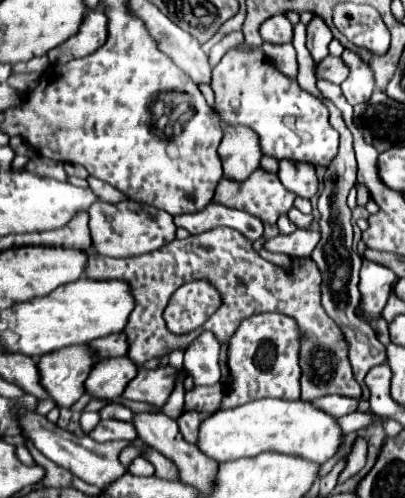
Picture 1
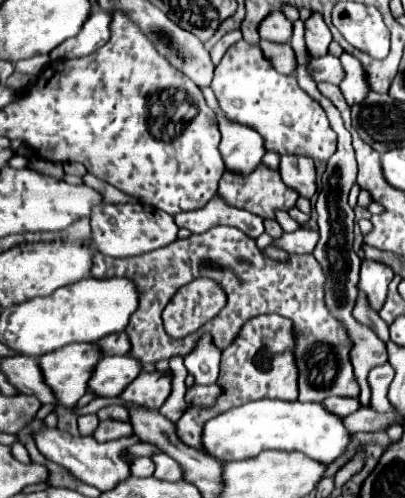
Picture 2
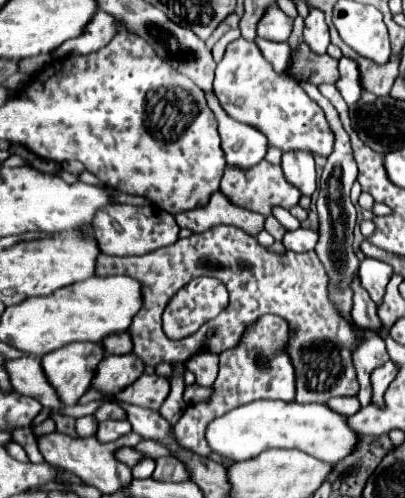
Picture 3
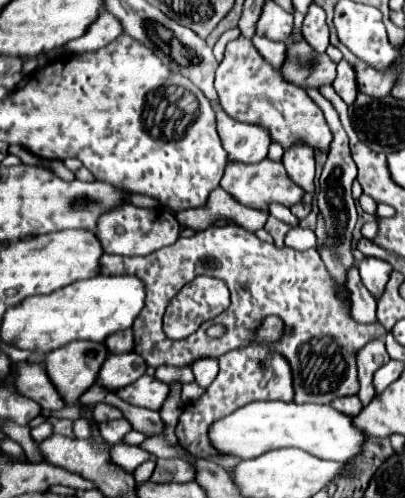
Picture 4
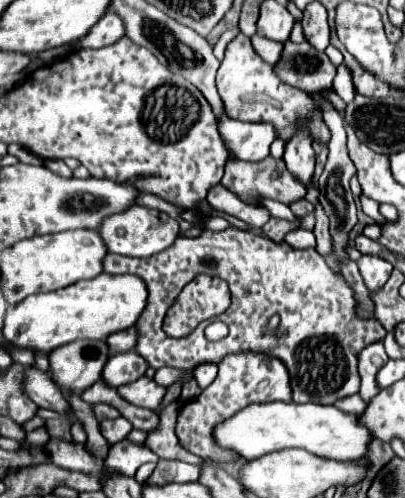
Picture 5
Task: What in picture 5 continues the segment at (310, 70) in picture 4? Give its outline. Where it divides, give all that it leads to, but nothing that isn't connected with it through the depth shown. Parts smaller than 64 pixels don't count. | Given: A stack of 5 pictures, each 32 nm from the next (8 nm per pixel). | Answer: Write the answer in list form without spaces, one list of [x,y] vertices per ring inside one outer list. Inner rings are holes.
[[[286,40],[282,56],[278,64],[274,64],[274,72],[284,80],[284,84],[300,88],[308,96],[324,96],[322,92],[332,88],[336,66],[324,52],[318,52],[308,42],[294,44]]]

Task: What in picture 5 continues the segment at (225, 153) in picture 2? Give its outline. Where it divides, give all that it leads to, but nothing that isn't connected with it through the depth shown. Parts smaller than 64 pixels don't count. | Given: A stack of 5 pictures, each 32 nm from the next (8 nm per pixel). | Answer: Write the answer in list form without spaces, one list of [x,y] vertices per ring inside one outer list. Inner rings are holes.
[[[222,116],[220,134],[226,148],[238,160],[258,162],[270,154],[270,144],[276,140],[276,128],[268,122],[242,122]]]

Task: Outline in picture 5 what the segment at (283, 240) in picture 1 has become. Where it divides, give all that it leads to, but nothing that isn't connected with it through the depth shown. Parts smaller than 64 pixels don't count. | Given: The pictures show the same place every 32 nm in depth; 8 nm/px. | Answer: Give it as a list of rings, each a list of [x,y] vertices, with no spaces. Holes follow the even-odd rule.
[[[296,228],[292,232],[286,234],[286,242],[294,248],[312,248],[316,246],[316,238],[312,230],[304,230],[304,228]]]

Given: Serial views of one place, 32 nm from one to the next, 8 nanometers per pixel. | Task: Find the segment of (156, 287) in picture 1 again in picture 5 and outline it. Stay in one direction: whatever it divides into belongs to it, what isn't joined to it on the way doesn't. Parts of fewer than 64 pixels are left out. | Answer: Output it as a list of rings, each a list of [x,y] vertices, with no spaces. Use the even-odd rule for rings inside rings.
[[[232,226],[222,232],[206,230],[198,238],[178,236],[170,248],[148,258],[108,254],[104,258],[104,272],[134,274],[146,282],[148,304],[136,322],[140,334],[136,352],[154,370],[170,366],[192,372],[196,366],[206,362],[220,364],[220,360],[228,354],[248,350],[260,352],[268,348],[264,354],[276,356],[288,368],[292,380],[292,400],[296,404],[334,404],[340,398],[356,394],[360,388],[356,368],[360,352],[368,344],[380,342],[386,336],[386,330],[374,316],[360,318],[356,314],[356,292],[342,274],[328,268],[316,248],[296,250],[286,242],[274,242]],[[202,272],[224,278],[230,286],[232,304],[218,316],[218,320],[228,324],[230,334],[220,342],[208,342],[204,338],[208,322],[202,322],[184,338],[166,336],[162,330],[164,314],[184,286]],[[272,314],[282,316],[278,332],[268,328]]]

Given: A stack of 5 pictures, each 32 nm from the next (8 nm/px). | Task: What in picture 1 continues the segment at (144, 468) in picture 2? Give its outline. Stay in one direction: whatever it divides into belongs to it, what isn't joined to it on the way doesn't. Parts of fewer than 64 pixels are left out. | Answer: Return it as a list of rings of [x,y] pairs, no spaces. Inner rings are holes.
[[[136,458],[128,466],[128,472],[136,474],[136,476],[150,476],[150,474],[154,474],[154,466],[146,458]]]

